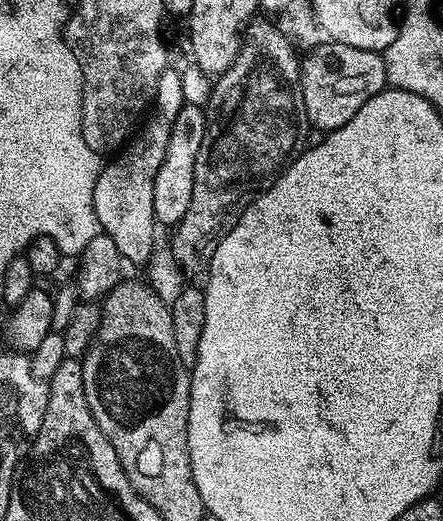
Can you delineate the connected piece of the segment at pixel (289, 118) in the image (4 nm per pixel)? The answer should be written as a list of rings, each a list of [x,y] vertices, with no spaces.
[[[253,21],[246,31],[246,41],[243,43],[239,56],[234,60],[234,64],[226,71],[225,74],[219,75],[215,79],[216,82],[212,86],[212,94],[207,95],[206,102],[212,106],[212,138],[204,138],[202,140],[202,148],[198,148],[198,156],[200,157],[200,166],[194,166],[194,192],[190,196],[190,208],[186,208],[186,216],[182,216],[180,225],[175,227],[172,238],[172,247],[170,253],[175,260],[177,266],[185,275],[196,274],[207,271],[208,261],[212,258],[212,253],[216,251],[216,246],[226,236],[226,232],[230,232],[230,228],[234,228],[234,224],[238,224],[238,220],[242,216],[245,203],[256,197],[260,191],[265,190],[272,185],[272,181],[290,165],[297,154],[301,153],[300,133],[306,129],[305,115],[302,113],[302,103],[296,99],[296,90],[292,90],[289,82],[292,78],[292,58],[288,52],[288,46],[281,41],[282,35],[285,33],[283,29],[271,26],[268,22]]]

